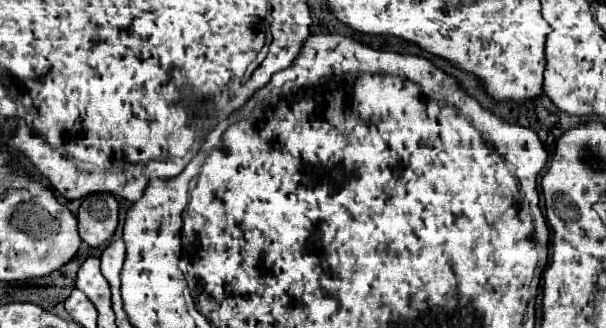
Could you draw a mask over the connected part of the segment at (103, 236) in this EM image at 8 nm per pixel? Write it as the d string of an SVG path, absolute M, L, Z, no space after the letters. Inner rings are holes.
M90 194L78 212L80 238L98 248L112 238L119 223L119 202L112 194Z

